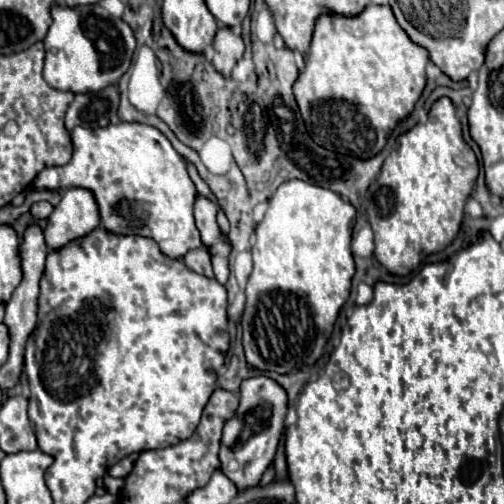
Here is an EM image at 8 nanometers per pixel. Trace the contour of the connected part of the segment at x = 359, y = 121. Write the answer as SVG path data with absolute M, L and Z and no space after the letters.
M370 4L366 12L356 18L322 14L314 28L306 68L294 84L294 96L308 132L328 140L336 148L342 146L344 154L358 160L378 156L386 146L386 136L414 112L426 88L428 62L428 52L408 38L388 6Z

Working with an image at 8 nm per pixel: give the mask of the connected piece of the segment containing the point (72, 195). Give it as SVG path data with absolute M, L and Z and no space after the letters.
M68 188L48 218L44 240L50 252L86 238L98 228L98 206L84 188Z

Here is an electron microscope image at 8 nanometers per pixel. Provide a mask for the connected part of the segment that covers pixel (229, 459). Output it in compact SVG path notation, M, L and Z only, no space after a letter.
M256 376L242 382L240 408L234 414L234 420L226 422L226 428L222 434L222 452L220 452L222 472L236 484L238 492L258 486L262 474L270 466L284 428L286 408L288 408L286 392L274 380L266 376Z

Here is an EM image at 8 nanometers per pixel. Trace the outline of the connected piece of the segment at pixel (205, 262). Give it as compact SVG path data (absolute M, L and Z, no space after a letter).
M196 248L196 250L190 250L186 256L184 256L184 264L194 270L196 274L202 274L202 276L208 276L208 278L214 278L214 272L212 272L212 264L210 264L210 256L206 250L202 248Z

